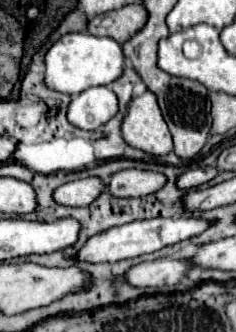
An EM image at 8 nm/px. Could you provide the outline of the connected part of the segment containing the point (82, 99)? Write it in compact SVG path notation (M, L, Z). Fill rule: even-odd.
M93 86L71 98L67 120L81 130L97 130L117 114L117 96L107 86Z

